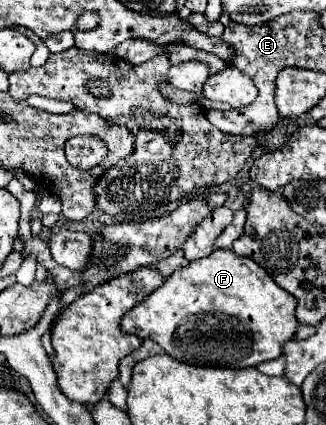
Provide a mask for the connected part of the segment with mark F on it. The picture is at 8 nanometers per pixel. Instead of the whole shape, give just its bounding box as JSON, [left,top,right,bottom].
[122,249,296,369]

